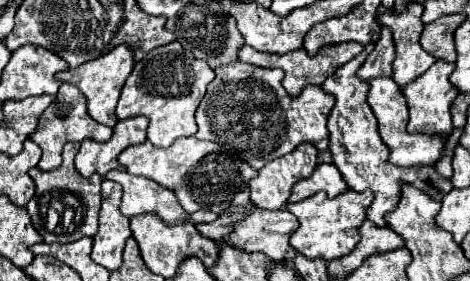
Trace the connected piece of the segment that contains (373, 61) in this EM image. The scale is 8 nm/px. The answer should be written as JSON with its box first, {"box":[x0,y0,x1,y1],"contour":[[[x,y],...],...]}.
{"box":[358,25,394,81],"contour":[[[382,25],[380,39],[376,41],[374,51],[366,57],[366,61],[358,69],[358,77],[362,81],[370,81],[374,77],[392,77],[392,61],[394,61],[392,31]]]}

